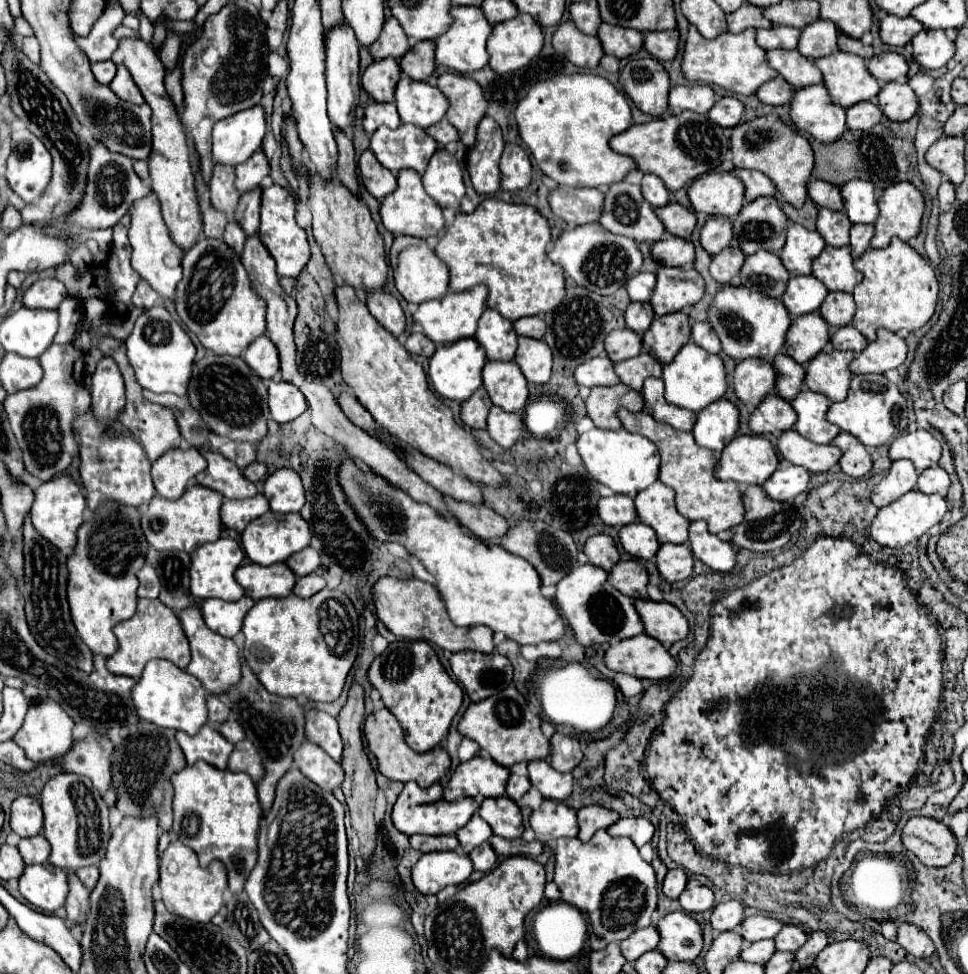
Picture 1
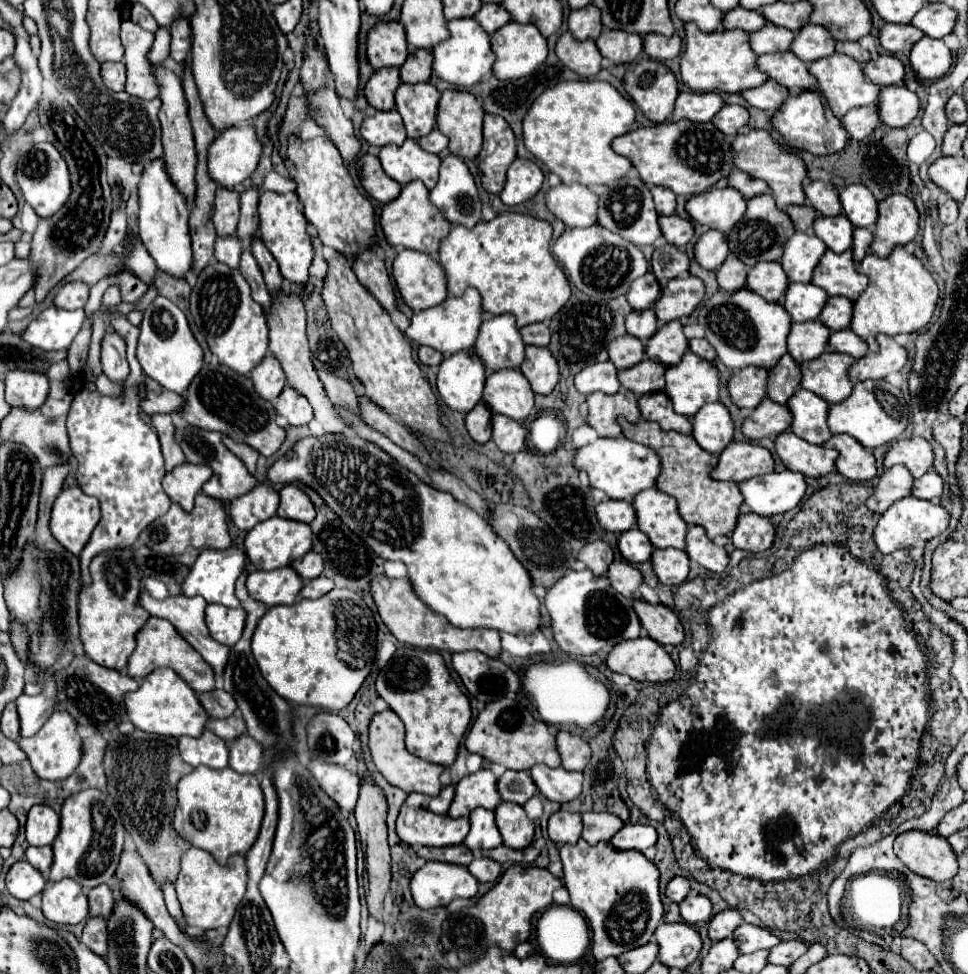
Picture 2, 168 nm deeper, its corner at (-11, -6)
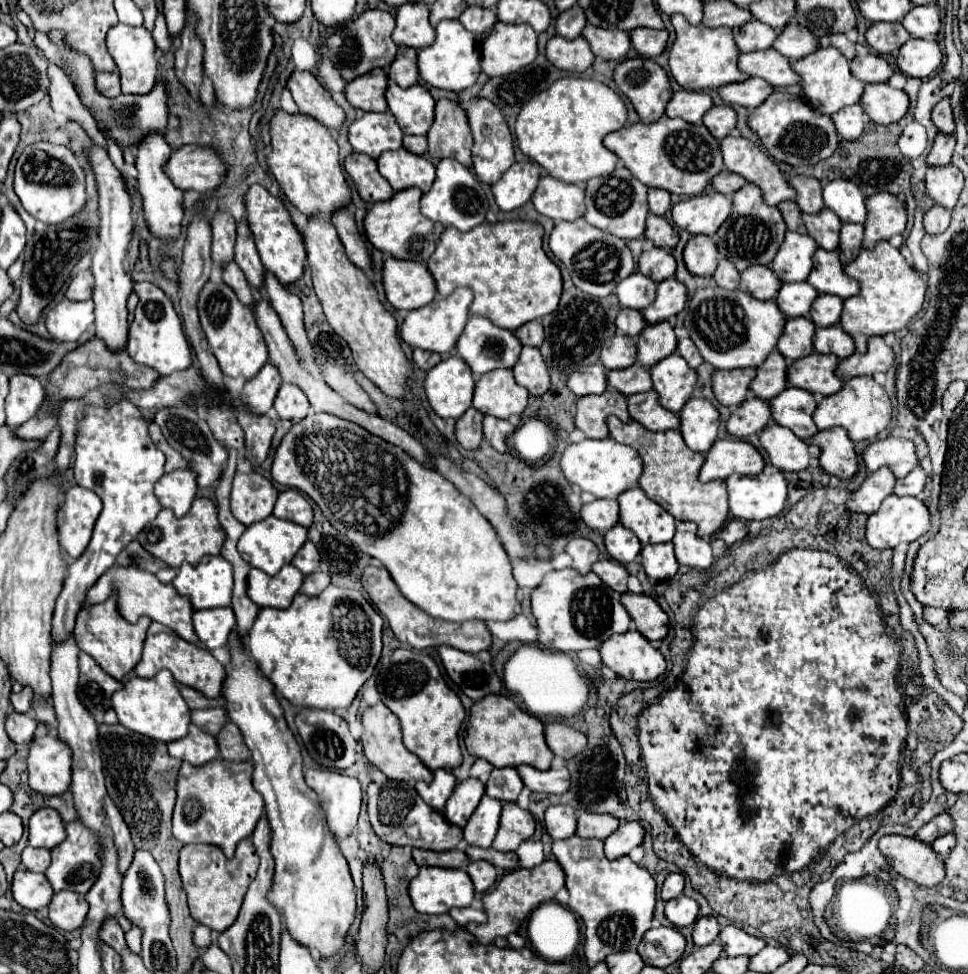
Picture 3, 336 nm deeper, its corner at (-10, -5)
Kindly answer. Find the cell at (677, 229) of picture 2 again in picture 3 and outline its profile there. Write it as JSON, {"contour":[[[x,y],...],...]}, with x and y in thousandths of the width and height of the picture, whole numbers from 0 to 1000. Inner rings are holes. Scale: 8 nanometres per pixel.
{"contour":[[[671,219],[667,225],[667,243],[676,249],[694,249],[694,254],[702,247],[700,235],[694,233],[686,223],[680,223],[676,219]]]}

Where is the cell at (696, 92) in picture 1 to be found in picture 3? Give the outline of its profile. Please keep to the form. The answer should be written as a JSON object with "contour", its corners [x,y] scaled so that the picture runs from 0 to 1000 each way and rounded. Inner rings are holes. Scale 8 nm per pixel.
{"contour":[[[700,93],[694,98],[688,118],[702,120],[711,126],[725,126],[725,120],[736,110],[736,100],[731,95],[717,95],[717,93]]]}

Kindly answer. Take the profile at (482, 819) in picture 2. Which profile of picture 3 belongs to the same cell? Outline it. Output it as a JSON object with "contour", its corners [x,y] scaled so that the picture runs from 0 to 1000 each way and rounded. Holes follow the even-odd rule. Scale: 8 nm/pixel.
{"contour":[[[500,816],[479,849],[479,863],[492,870],[506,870],[514,853],[517,831],[519,831],[517,822]]]}

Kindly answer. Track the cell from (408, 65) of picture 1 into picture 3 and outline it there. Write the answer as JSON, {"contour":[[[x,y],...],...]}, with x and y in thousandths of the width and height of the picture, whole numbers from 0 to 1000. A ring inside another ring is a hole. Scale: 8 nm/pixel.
{"contour":[[[415,46],[411,50],[411,61],[403,67],[401,79],[409,83],[413,89],[426,89],[432,85],[432,67],[430,67],[430,50]]]}

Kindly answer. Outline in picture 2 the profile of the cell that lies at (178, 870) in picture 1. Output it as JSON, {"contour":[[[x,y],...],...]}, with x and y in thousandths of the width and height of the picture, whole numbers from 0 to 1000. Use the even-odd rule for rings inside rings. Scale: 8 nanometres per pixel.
{"contour":[[[195,871],[189,877],[187,895],[181,906],[183,922],[189,932],[193,949],[199,953],[208,953],[208,955],[237,951],[243,940],[245,928],[249,926],[253,918],[253,910],[255,910],[253,879],[241,877],[232,889],[226,889],[224,883],[208,871]]]}

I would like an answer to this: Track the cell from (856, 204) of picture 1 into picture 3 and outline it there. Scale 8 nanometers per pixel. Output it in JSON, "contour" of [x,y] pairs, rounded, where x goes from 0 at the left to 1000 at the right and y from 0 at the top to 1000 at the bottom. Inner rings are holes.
{"contour":[[[862,184],[851,190],[851,208],[860,215],[870,229],[893,229],[895,227],[895,202],[888,192],[876,184]]]}

